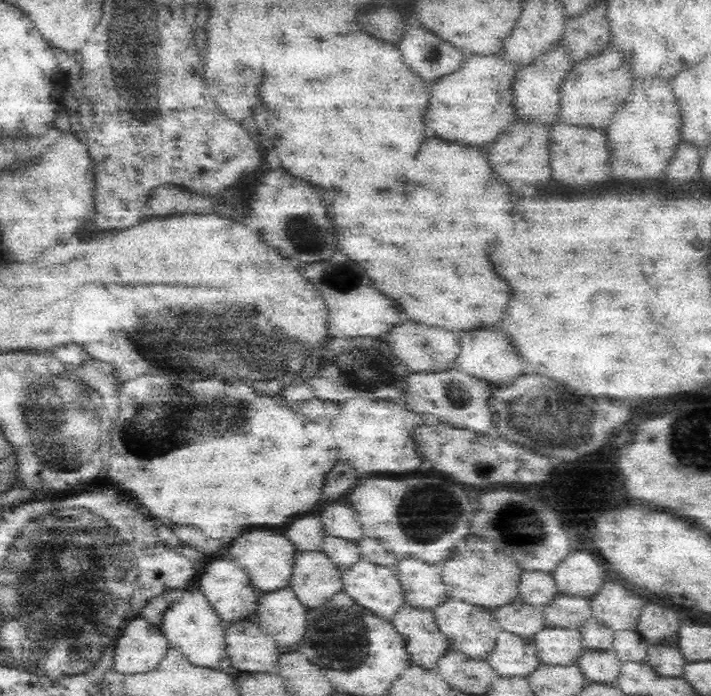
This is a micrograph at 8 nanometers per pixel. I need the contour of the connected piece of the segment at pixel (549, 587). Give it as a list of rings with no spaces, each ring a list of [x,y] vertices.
[[[544,570],[525,571],[522,577],[521,599],[534,606],[544,606],[560,594],[558,585],[550,572]]]

